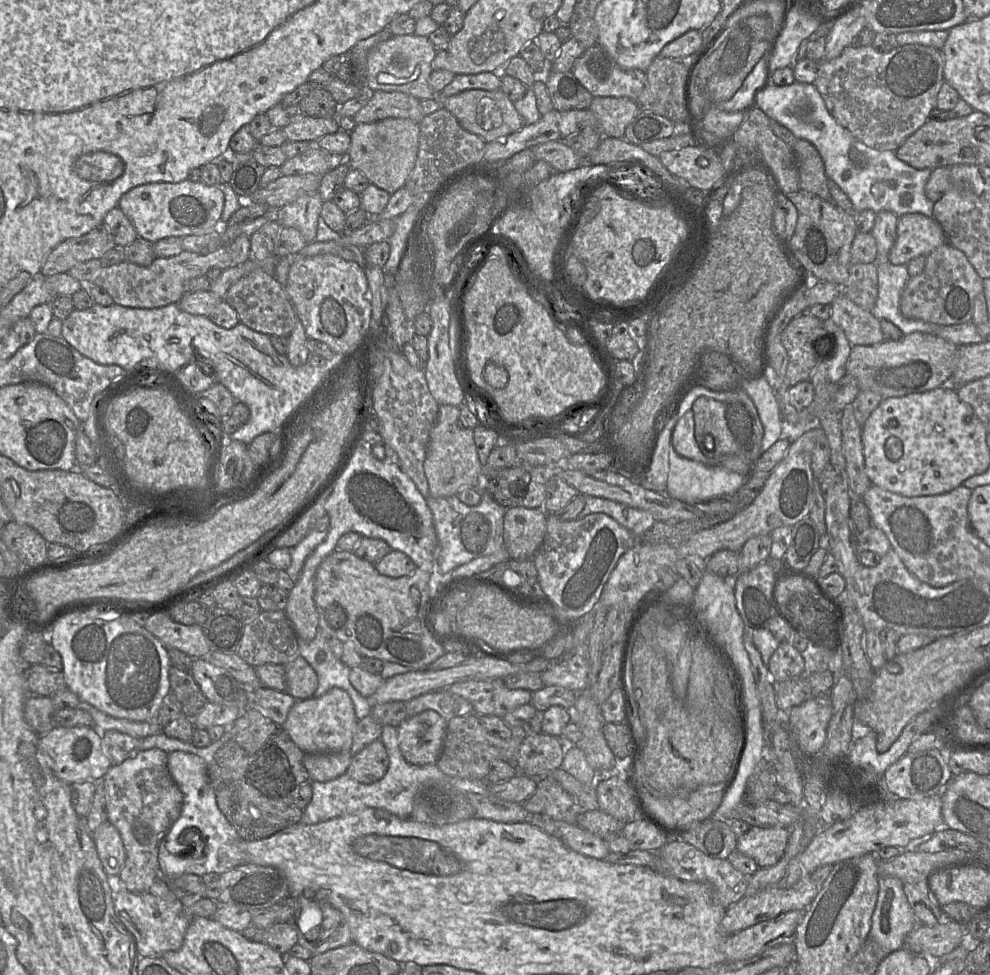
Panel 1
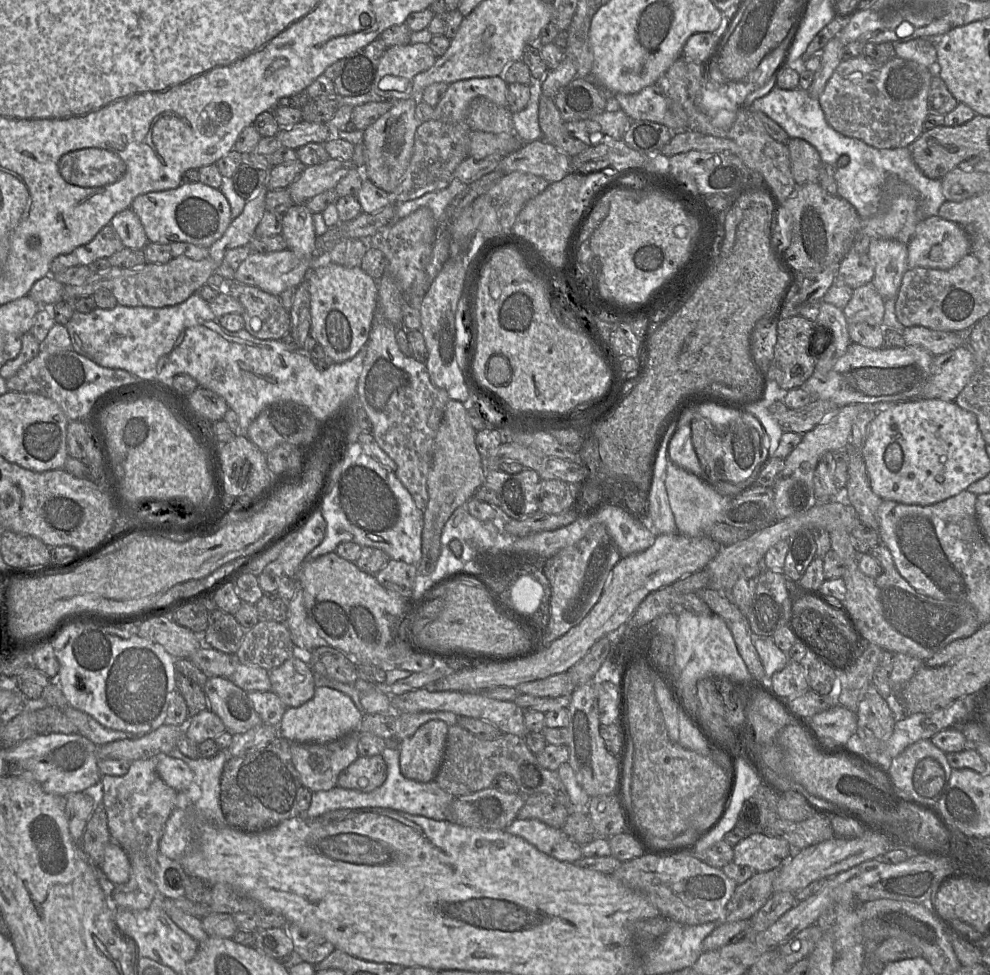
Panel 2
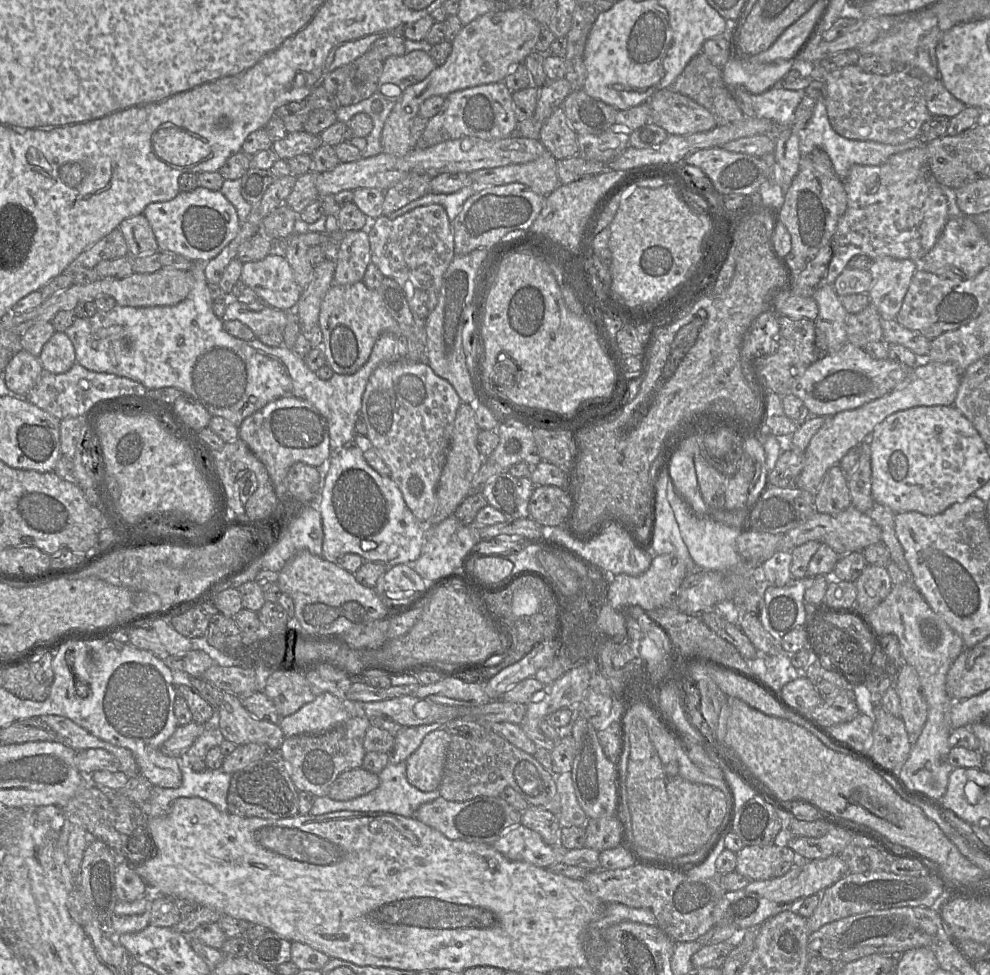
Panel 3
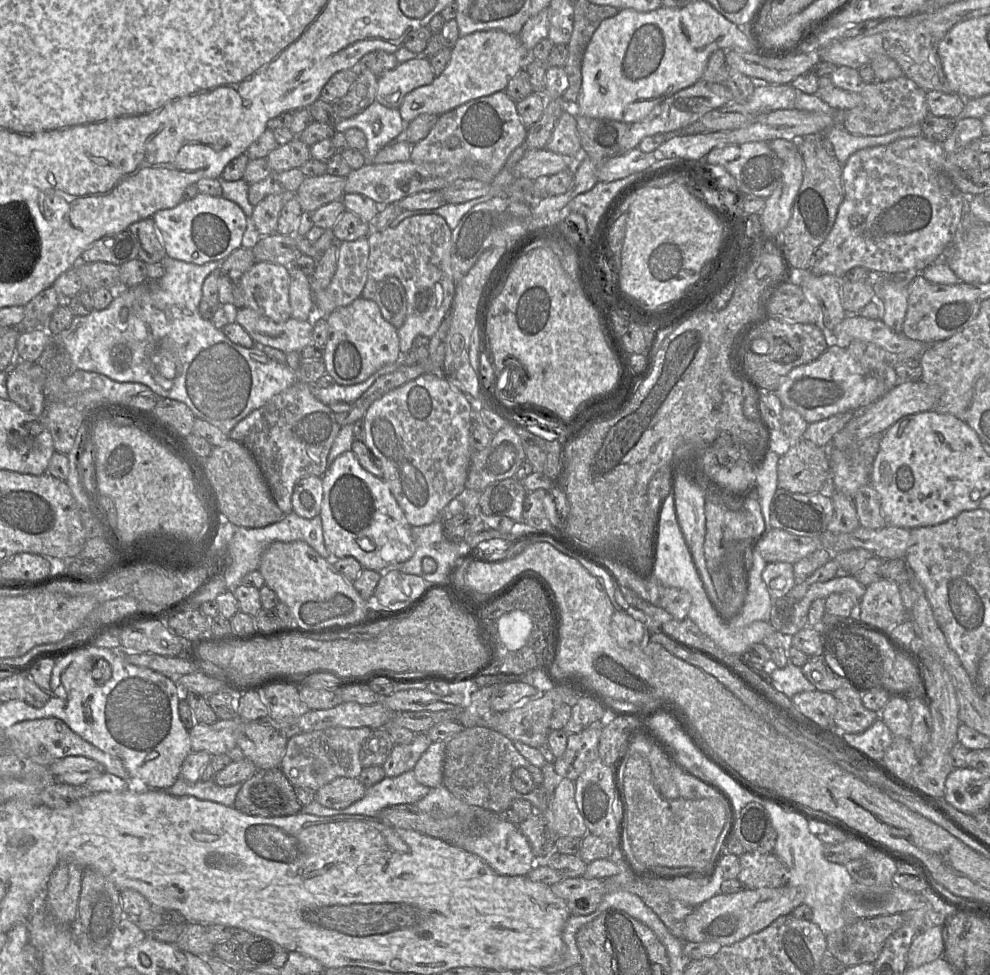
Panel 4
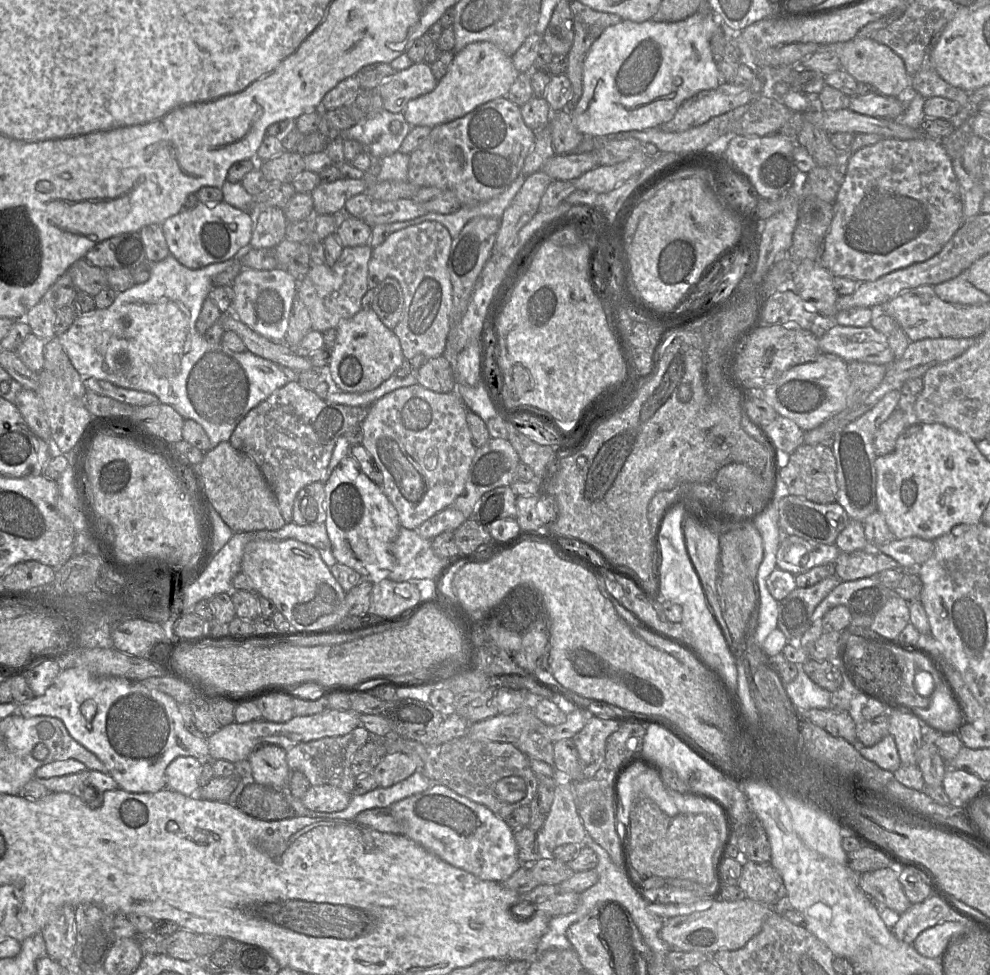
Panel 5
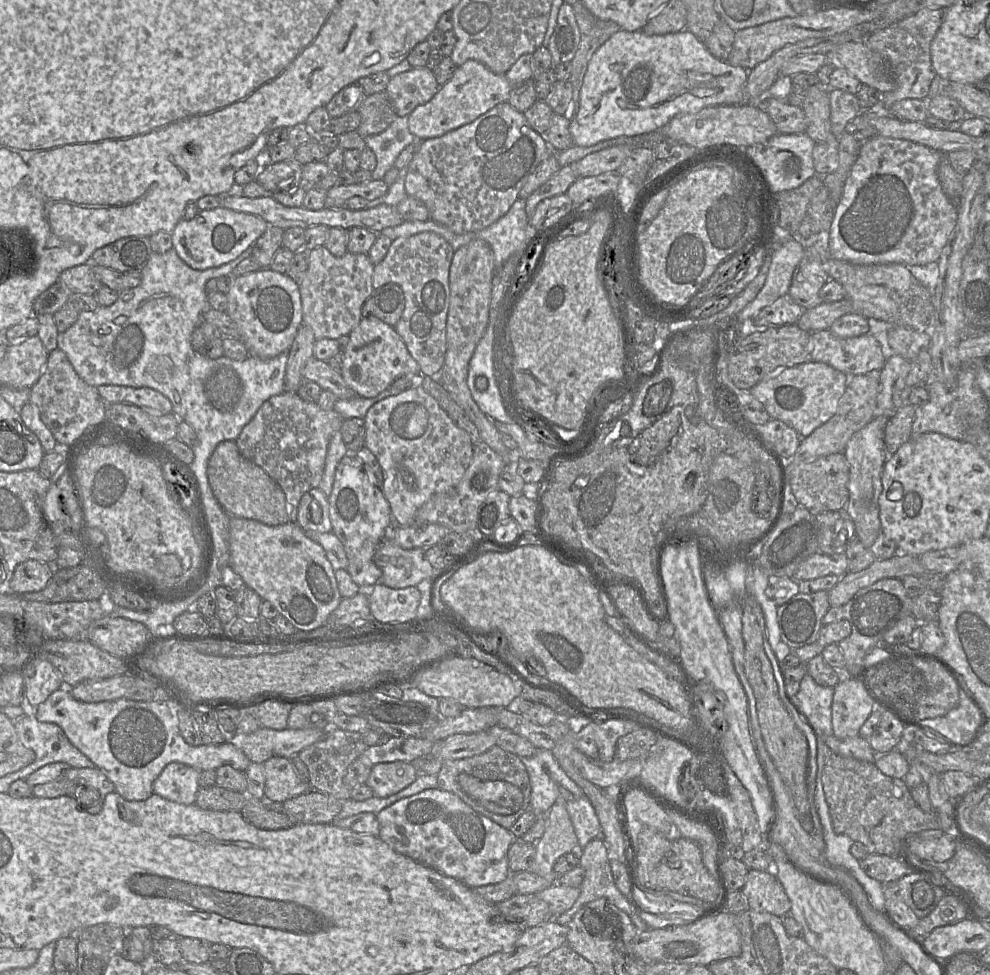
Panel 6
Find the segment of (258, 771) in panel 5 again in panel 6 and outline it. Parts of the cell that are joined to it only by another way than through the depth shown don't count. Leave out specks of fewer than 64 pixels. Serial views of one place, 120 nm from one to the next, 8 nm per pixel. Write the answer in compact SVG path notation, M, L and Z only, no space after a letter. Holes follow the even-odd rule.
M274 756L262 763L265 773L264 797L267 802L281 802L311 790L308 782L303 782L295 772L290 760Z

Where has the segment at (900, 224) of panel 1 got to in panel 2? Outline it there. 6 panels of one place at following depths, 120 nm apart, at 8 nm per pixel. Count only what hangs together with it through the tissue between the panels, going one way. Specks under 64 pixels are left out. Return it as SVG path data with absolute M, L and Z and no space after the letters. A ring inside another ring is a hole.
M928 216L919 221L914 235L907 243L908 269L926 267L948 270L955 266L965 255L971 253L971 243L967 233L957 223L940 216Z

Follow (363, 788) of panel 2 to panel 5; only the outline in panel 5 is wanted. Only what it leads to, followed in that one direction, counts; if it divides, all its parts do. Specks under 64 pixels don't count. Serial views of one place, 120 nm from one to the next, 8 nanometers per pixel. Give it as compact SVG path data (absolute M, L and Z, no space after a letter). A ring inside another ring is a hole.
M324 784L310 786L301 798L301 802L312 811L331 813L344 810L351 797L350 794L336 786Z

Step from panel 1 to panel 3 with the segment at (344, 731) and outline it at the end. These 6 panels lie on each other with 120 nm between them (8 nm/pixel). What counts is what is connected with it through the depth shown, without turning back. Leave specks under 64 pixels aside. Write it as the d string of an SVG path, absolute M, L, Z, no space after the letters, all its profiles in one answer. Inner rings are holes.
M324 692L295 713L281 717L279 726L285 737L325 732L351 718L343 701Z

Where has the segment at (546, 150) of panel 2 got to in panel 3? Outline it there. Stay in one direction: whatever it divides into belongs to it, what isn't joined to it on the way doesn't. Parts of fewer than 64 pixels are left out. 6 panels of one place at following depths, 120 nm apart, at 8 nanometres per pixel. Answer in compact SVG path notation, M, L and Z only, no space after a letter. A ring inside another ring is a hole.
M549 151L529 163L479 169L469 174L473 181L471 187L476 193L487 187L522 183L533 192L548 196L561 185L557 175L557 160Z

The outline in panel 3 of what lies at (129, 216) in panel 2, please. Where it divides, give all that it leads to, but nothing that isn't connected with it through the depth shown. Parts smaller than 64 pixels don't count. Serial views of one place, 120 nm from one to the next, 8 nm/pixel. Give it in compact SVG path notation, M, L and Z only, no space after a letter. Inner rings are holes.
M143 214L124 219L118 226L123 233L131 257L150 255L159 251L150 223Z

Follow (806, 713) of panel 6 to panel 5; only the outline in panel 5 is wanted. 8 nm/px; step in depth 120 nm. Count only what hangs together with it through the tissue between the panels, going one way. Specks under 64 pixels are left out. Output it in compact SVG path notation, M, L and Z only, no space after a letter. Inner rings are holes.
M798 665L796 678L784 684L786 694L798 711L806 711L812 708L826 709L831 707L831 692L813 682Z

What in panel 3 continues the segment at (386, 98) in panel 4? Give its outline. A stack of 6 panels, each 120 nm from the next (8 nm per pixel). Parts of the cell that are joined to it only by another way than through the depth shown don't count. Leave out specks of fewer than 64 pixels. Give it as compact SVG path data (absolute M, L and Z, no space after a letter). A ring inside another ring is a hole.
M419 49L399 56L390 56L383 62L376 94L397 102L410 85L425 79L437 67L428 49Z

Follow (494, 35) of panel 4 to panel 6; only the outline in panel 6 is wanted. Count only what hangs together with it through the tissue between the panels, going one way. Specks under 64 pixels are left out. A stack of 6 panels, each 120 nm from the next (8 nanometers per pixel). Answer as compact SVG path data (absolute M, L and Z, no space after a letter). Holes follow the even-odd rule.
M467 60L457 66L452 77L441 85L425 104L417 106L408 115L409 131L418 141L442 136L460 126L473 122L501 102L507 102L512 84L506 75L496 74L476 60Z

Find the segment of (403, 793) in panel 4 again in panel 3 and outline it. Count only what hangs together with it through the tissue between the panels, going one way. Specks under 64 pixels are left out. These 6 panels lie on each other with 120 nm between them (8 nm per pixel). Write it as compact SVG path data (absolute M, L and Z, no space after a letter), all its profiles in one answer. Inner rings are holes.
M406 762L387 764L379 774L379 778L380 783L376 789L366 795L362 795L351 800L337 801L331 799L327 795L316 797L308 814L321 815L339 810L352 810L362 812L389 812L401 816L413 817L415 811L420 805L440 797L437 789L424 792L409 783L406 777Z

